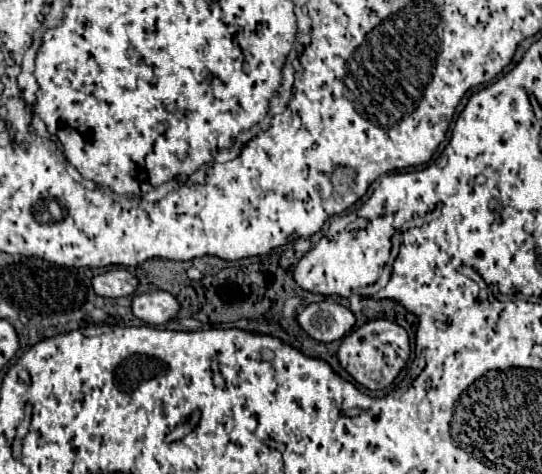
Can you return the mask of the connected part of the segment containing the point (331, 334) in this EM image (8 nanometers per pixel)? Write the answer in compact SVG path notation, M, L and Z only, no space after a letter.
M310 303L296 317L300 329L304 329L312 339L320 343L330 343L342 339L354 325L354 315L350 309L338 303Z

